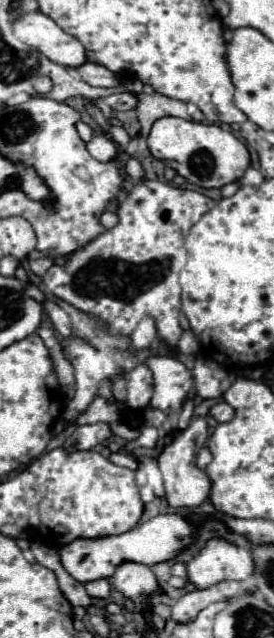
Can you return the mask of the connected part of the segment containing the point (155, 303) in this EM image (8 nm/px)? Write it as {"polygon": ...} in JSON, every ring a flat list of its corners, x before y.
{"polygon":[[142,180,120,204,118,224,102,232,82,250,70,254,66,264,54,264,42,278,44,286,80,312,106,322,108,332,114,336,130,336,136,324,144,316,150,316,156,322,158,338,170,348,176,348,184,332,178,320,178,274,188,258,184,238,190,226,212,206,214,200,200,192,174,188,158,180]]}

